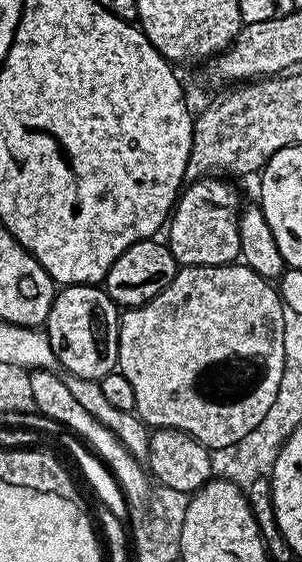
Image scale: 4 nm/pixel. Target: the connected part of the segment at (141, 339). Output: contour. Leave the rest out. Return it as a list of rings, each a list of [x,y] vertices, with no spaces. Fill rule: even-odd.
[[[229,264],[227,266],[180,266],[174,280],[158,296],[154,296],[146,304],[125,309],[120,316],[120,361],[119,373],[130,380],[134,388],[134,411],[149,428],[176,429],[194,437],[201,445],[213,451],[226,448],[226,444],[238,444],[242,436],[254,432],[258,424],[262,424],[262,416],[270,412],[270,404],[274,404],[274,396],[278,396],[278,384],[282,384],[282,368],[284,353],[282,352],[282,312],[285,305],[280,300],[277,287],[269,279],[258,276],[249,266]]]

